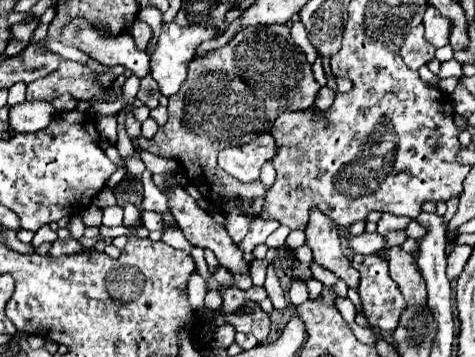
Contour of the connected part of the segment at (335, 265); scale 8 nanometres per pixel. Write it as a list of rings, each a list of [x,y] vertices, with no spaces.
[[[310,209],[310,219],[306,225],[306,245],[314,253],[314,261],[330,269],[336,277],[344,279],[348,287],[358,287],[358,273],[350,265],[348,257],[342,253],[338,225],[324,215],[320,209]]]

